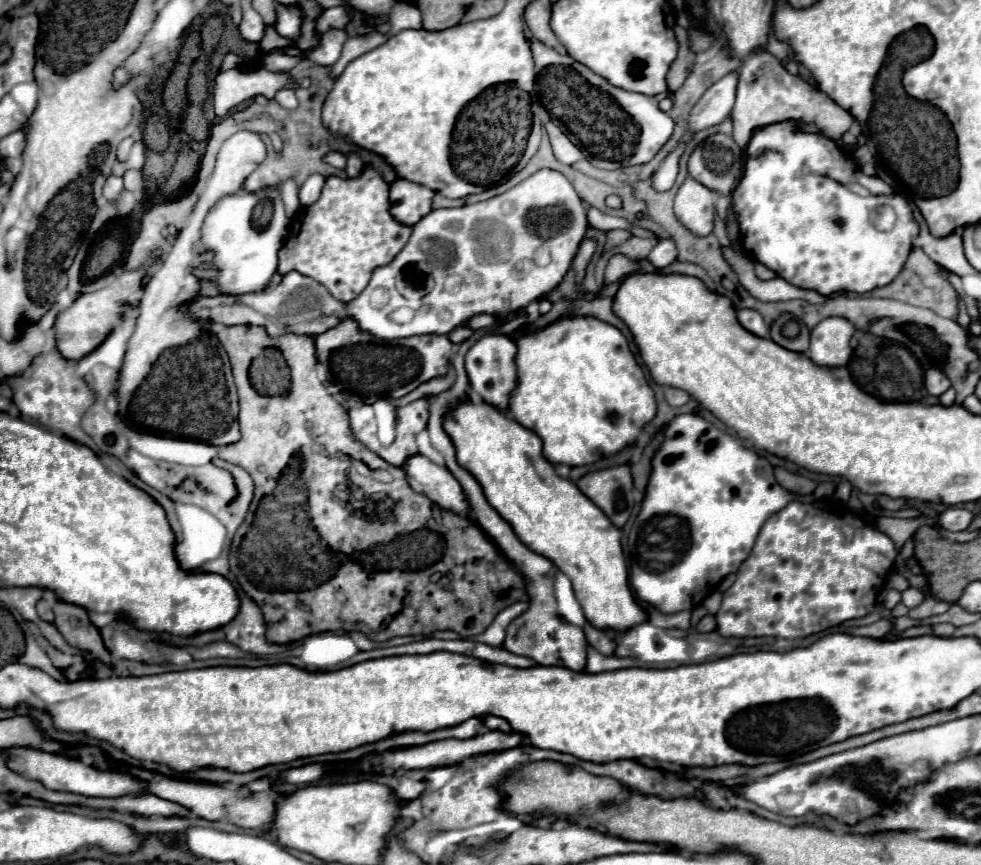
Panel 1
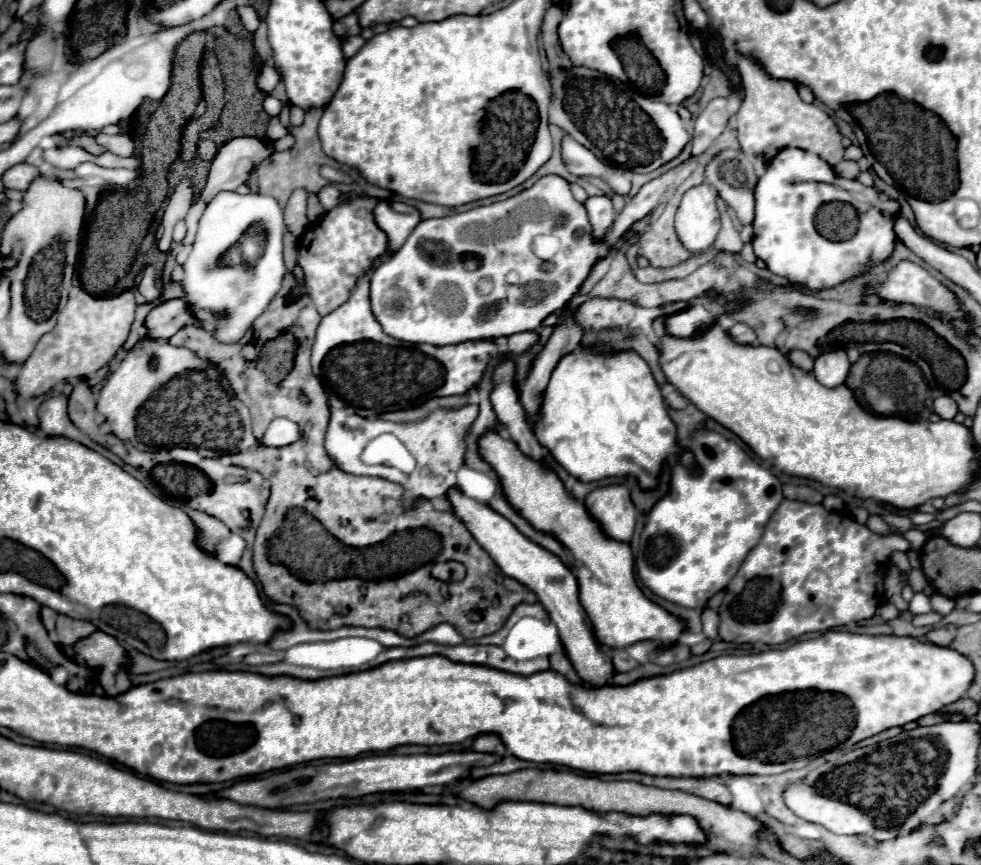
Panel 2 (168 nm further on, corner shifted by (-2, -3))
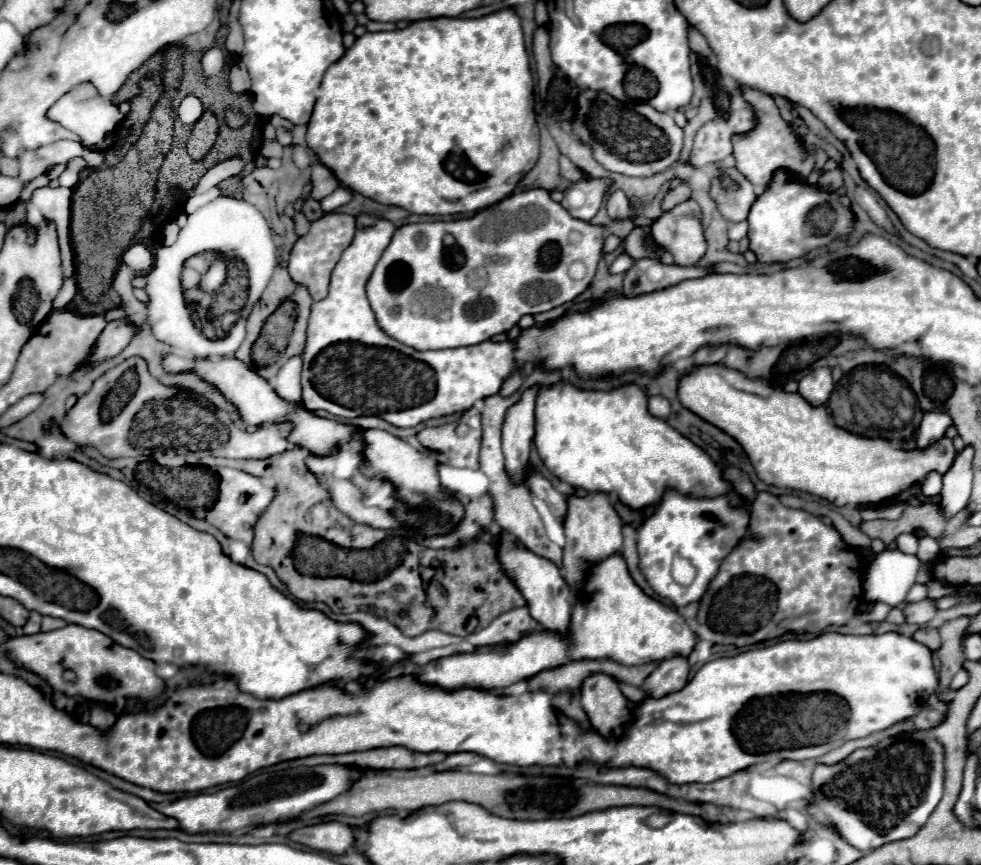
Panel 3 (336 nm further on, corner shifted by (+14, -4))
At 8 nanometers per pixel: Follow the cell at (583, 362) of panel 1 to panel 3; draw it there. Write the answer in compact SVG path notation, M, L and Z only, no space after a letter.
M566 380L542 386L536 398L534 444L544 466L562 482L588 492L616 492L630 508L658 504L666 488L690 496L730 492L716 466L696 444L652 416L638 384L612 390L580 390Z

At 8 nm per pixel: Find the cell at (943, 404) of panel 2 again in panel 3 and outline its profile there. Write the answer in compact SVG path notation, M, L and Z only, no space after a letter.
M924 412L924 418L920 422L920 434L918 434L918 446L924 448L938 438L944 436L946 428L952 424L950 416L944 412Z

